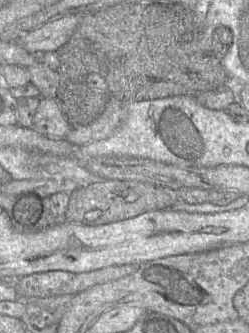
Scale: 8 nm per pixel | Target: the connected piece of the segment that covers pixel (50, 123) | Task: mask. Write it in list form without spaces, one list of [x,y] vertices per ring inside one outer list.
[[[40,97],[32,128],[51,139],[65,139],[71,130],[55,98]]]

